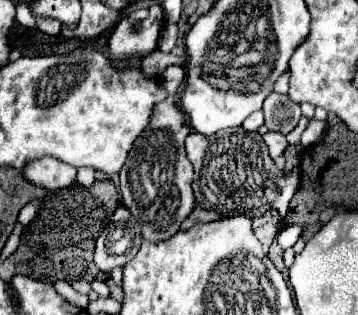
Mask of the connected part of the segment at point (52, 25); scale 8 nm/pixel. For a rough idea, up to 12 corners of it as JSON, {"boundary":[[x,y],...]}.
{"boundary":[[39,19],[37,27],[47,35],[57,35],[61,23],[57,19]]}

